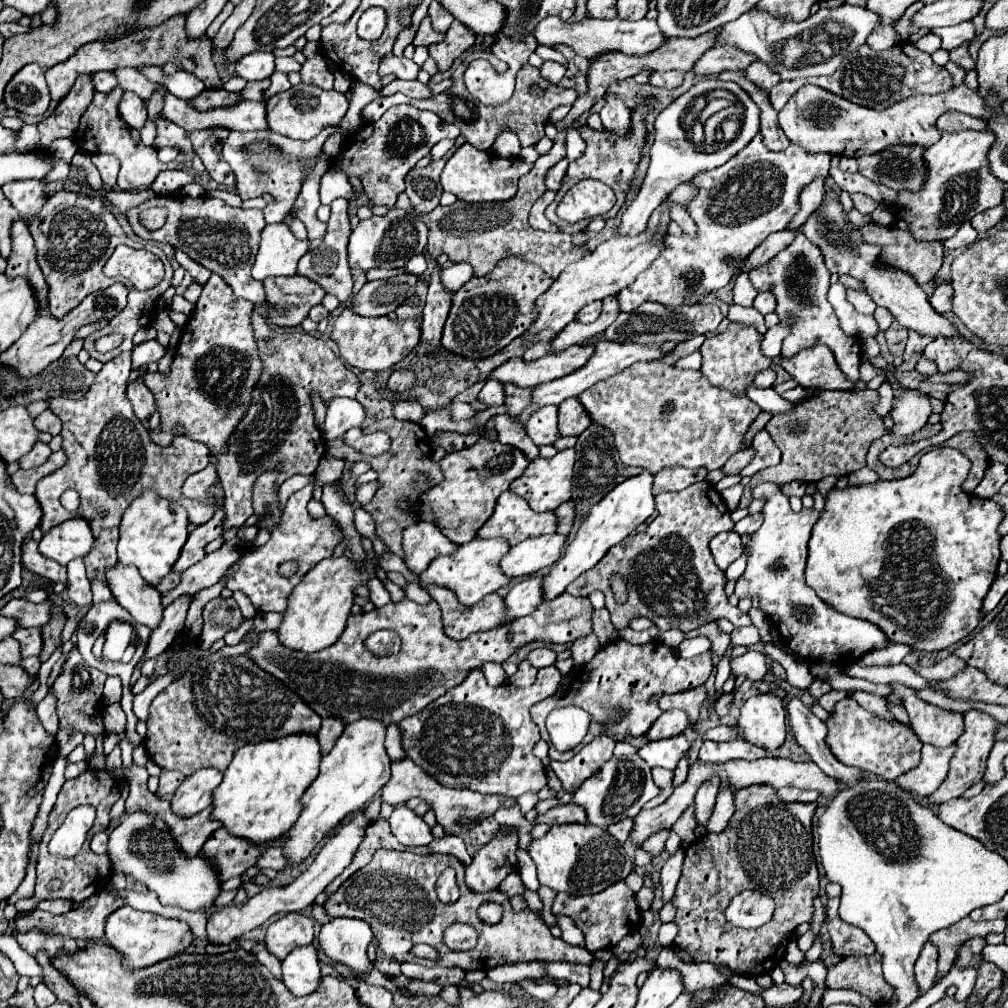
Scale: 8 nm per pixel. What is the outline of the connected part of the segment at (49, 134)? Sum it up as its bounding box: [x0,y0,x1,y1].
[37,75,93,149]

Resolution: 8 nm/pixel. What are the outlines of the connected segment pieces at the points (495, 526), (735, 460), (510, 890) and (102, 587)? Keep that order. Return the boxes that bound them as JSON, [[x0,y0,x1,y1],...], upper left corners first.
[[477,491,556,545],[723,447,755,475],[499,871,523,897],[91,581,115,603]]

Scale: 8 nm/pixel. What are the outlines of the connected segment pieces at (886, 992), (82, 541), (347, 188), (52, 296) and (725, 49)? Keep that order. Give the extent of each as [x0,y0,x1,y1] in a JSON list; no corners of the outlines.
[[827,955,893,1005],[39,517,95,565],[320,169,353,205],[31,193,167,317],[693,45,757,75]]

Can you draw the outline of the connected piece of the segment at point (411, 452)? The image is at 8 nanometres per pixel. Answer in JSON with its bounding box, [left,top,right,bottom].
[327,417,443,557]

